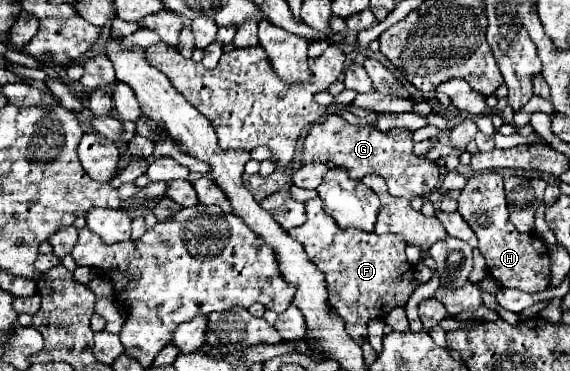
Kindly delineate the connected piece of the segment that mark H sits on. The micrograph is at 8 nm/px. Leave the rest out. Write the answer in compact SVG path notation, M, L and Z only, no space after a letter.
M498 172L480 174L468 178L466 186L460 190L458 212L470 224L478 236L478 248L486 258L486 266L492 278L496 278L502 288L518 288L524 292L542 292L550 284L550 256L546 244L532 234L520 234L508 220L504 178Z

